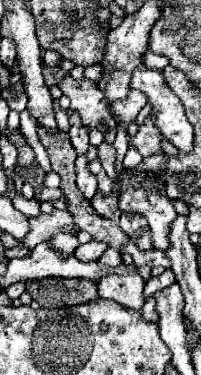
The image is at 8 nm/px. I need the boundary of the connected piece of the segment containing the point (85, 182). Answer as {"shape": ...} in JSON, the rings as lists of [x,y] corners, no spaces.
{"shape":[[[78,155],[76,163],[78,163],[76,185],[78,185],[78,189],[84,193],[86,199],[92,199],[94,193],[96,193],[96,189],[98,189],[98,185],[96,185],[96,177],[92,177],[92,173],[86,169],[86,163],[88,163],[86,155]]]}

